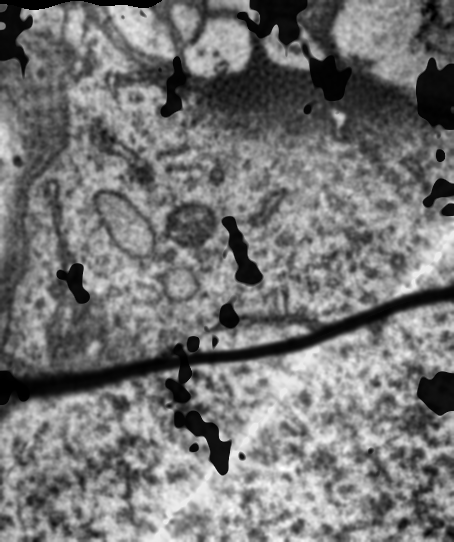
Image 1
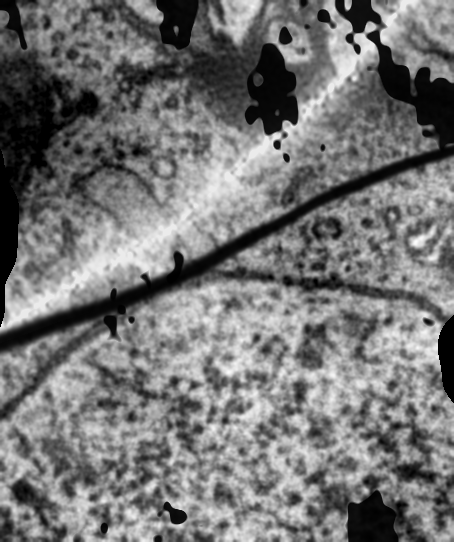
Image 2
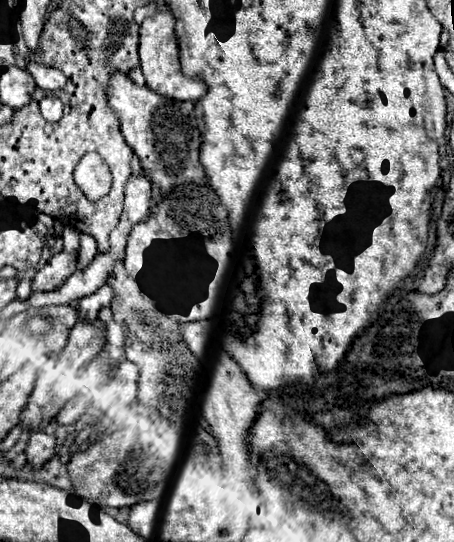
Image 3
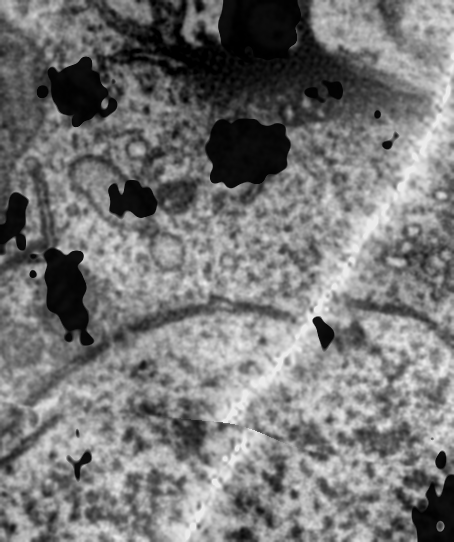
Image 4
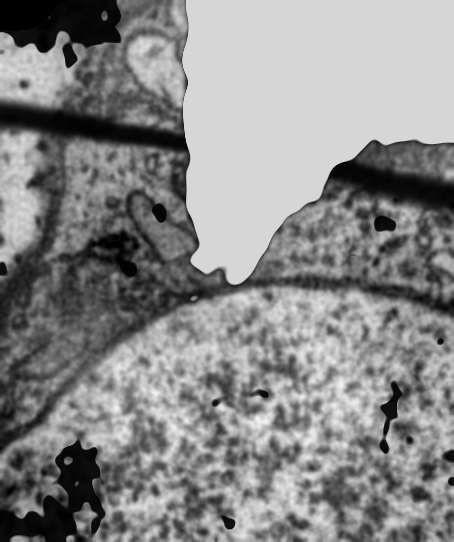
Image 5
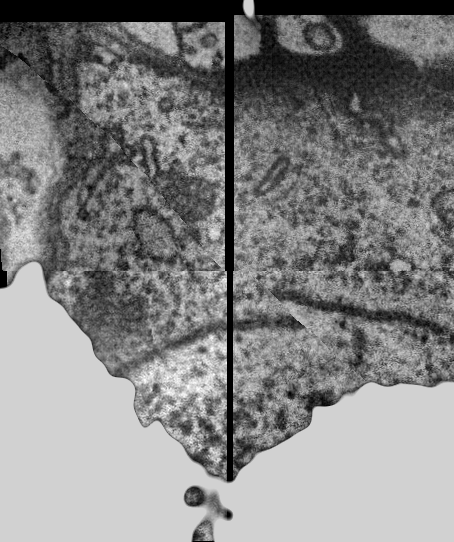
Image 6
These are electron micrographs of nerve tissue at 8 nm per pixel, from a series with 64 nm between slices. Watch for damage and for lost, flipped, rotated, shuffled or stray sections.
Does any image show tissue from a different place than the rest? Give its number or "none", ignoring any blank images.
3

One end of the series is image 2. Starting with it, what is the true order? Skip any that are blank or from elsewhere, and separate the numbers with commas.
2, 4, 1, 6, 5

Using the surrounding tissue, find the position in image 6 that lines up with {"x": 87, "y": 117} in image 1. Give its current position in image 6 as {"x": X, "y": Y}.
{"x": 84, "y": 99}

